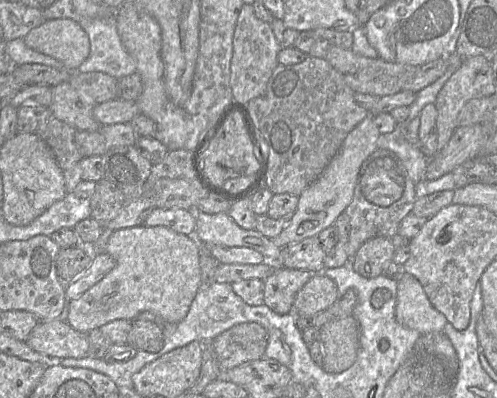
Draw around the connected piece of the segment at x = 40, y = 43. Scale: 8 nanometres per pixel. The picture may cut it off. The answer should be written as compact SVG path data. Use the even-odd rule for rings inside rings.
M72 19L44 21L23 39L29 48L59 60L70 71L77 71L90 53L86 32Z

